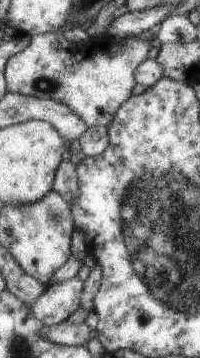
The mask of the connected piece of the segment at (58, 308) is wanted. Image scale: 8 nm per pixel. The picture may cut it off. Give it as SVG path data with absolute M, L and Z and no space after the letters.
M78 277L45 286L45 290L29 306L34 318L57 323L67 319L80 307L84 284Z

